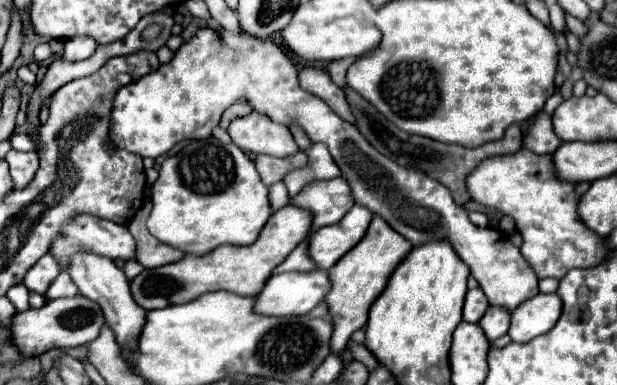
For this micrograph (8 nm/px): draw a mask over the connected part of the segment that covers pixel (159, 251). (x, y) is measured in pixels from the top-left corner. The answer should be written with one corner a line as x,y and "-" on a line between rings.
148,202
130,222
128,230
130,234
138,240
138,260
144,268
158,268
162,264
170,264
176,262
178,258
184,258
184,252
178,252
178,248
170,248
166,244
162,244
160,240
156,240
154,236
150,236
148,228
146,228
146,218
150,214
152,204

